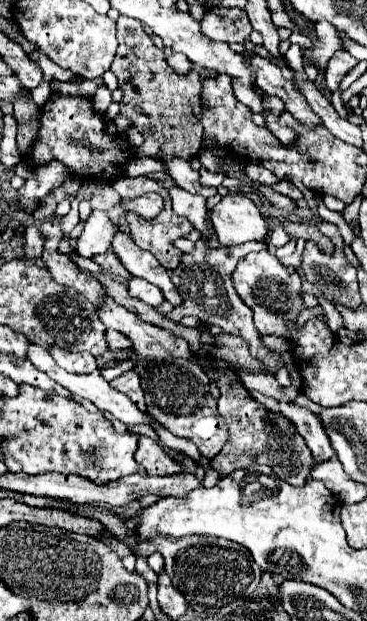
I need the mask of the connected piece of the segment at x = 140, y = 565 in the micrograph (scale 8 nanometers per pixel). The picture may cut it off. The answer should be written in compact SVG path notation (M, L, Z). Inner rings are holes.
M136 555L136 571L146 577L148 581L156 583L156 573L152 571L152 567L148 565L148 557L142 557L142 555Z

